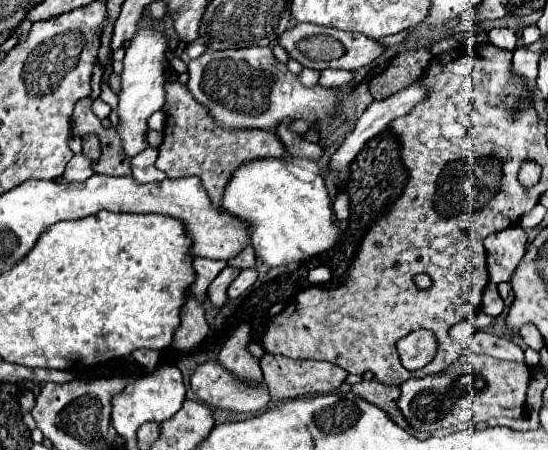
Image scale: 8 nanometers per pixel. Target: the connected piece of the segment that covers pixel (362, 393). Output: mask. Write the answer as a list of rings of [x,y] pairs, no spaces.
[[[361,380],[361,382],[357,382],[357,384],[353,384],[353,388],[351,388],[359,398],[363,398],[363,400],[367,400],[367,402],[371,402],[371,404],[375,404],[375,406],[379,406],[381,410],[385,410],[393,420],[395,420],[395,424],[399,424],[403,430],[413,430],[409,424],[407,424],[407,420],[403,418],[403,414],[399,412],[399,408],[395,406],[395,402],[397,402],[397,398],[399,398],[399,386],[387,386],[387,384],[381,384],[379,380]]]

